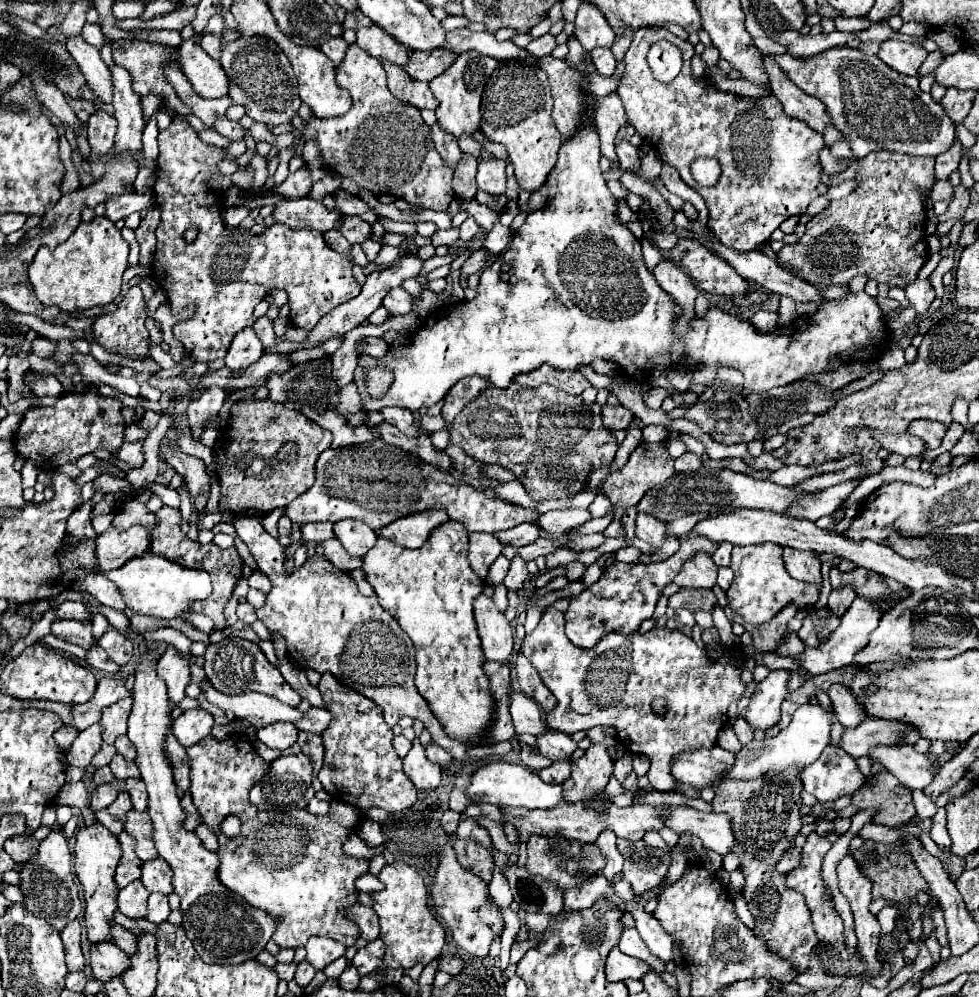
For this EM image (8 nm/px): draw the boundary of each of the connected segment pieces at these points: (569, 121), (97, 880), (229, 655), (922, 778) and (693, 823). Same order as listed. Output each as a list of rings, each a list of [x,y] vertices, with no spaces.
[[[543,56],[543,58],[539,60],[539,68],[541,68],[541,70],[547,74],[547,78],[549,78],[551,96],[553,96],[553,100],[555,100],[555,104],[553,104],[553,122],[555,122],[557,130],[561,132],[561,138],[565,140],[565,138],[569,138],[569,136],[577,130],[577,124],[579,124],[579,120],[581,120],[581,114],[583,114],[583,110],[587,108],[585,98],[581,96],[581,90],[579,90],[579,80],[581,80],[581,76],[579,76],[575,70],[571,70],[565,60],[557,60],[557,58],[553,58],[553,56]]]
[[[95,822],[91,826],[83,826],[79,828],[77,836],[75,836],[75,872],[79,882],[83,884],[83,892],[85,892],[85,926],[87,926],[87,938],[89,942],[103,942],[103,940],[111,940],[109,936],[109,922],[113,920],[113,912],[117,910],[115,904],[115,866],[121,858],[121,848],[117,838],[101,824]]]
[[[229,636],[217,644],[207,646],[205,674],[207,674],[207,680],[213,684],[213,688],[223,694],[233,696],[233,694],[243,694],[243,692],[263,692],[289,706],[299,706],[301,702],[301,696],[285,682],[281,672],[271,662],[267,662],[261,648],[239,636]]]
[[[879,746],[869,754],[911,790],[915,786],[929,786],[937,772],[933,760],[927,754],[919,754],[913,746]]]
[[[673,806],[665,826],[673,828],[677,834],[689,830],[691,834],[695,834],[703,840],[705,848],[709,848],[721,856],[729,854],[735,846],[731,818],[725,814],[715,814],[715,812],[705,814],[695,808]]]

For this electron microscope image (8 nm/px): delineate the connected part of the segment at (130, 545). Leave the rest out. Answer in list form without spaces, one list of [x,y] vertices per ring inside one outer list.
[[[109,528],[97,536],[95,544],[97,570],[107,572],[123,566],[131,556],[145,554],[151,544],[151,536],[147,536],[145,528],[129,528],[127,532],[115,532],[115,528]]]

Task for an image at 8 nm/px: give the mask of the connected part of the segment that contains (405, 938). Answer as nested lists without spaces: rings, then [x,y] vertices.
[[[399,860],[385,864],[377,878],[385,884],[381,892],[371,894],[371,898],[375,900],[373,910],[377,912],[381,924],[379,938],[387,946],[383,962],[387,964],[387,968],[413,968],[419,962],[429,964],[441,954],[441,948],[445,944],[445,930],[427,906],[427,890],[423,878],[417,874],[417,870]]]

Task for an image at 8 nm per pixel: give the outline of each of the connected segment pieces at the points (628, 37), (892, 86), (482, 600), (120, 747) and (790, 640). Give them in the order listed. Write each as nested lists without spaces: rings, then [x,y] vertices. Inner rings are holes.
[[[627,26],[627,28],[623,28],[623,34],[619,34],[619,36],[615,38],[615,42],[613,42],[613,46],[611,46],[611,52],[613,52],[613,56],[617,56],[617,60],[623,60],[623,58],[625,58],[625,52],[629,50],[629,44],[631,44],[631,40],[633,40],[633,34],[635,34],[635,30],[631,30],[631,28]]]
[[[841,46],[811,56],[811,60],[795,60],[787,54],[773,58],[805,94],[815,96],[825,104],[833,126],[845,134],[857,158],[863,158],[873,150],[939,156],[955,140],[953,122],[939,102],[933,102],[927,92],[919,90],[919,78],[893,72],[893,68],[883,64],[877,56],[867,56],[861,50]]]
[[[481,594],[475,602],[475,620],[481,638],[481,648],[487,660],[505,662],[513,652],[513,628],[507,622],[505,614],[499,612],[491,598]],[[507,638],[511,642],[507,642]]]
[[[119,736],[115,742],[115,748],[119,754],[123,754],[127,760],[135,760],[137,758],[137,750],[133,746],[133,742],[127,736]]]
[[[787,632],[783,638],[785,640],[775,650],[777,654],[781,654],[781,656],[799,656],[799,654],[803,654],[805,644],[803,644],[803,640],[795,632]]]

